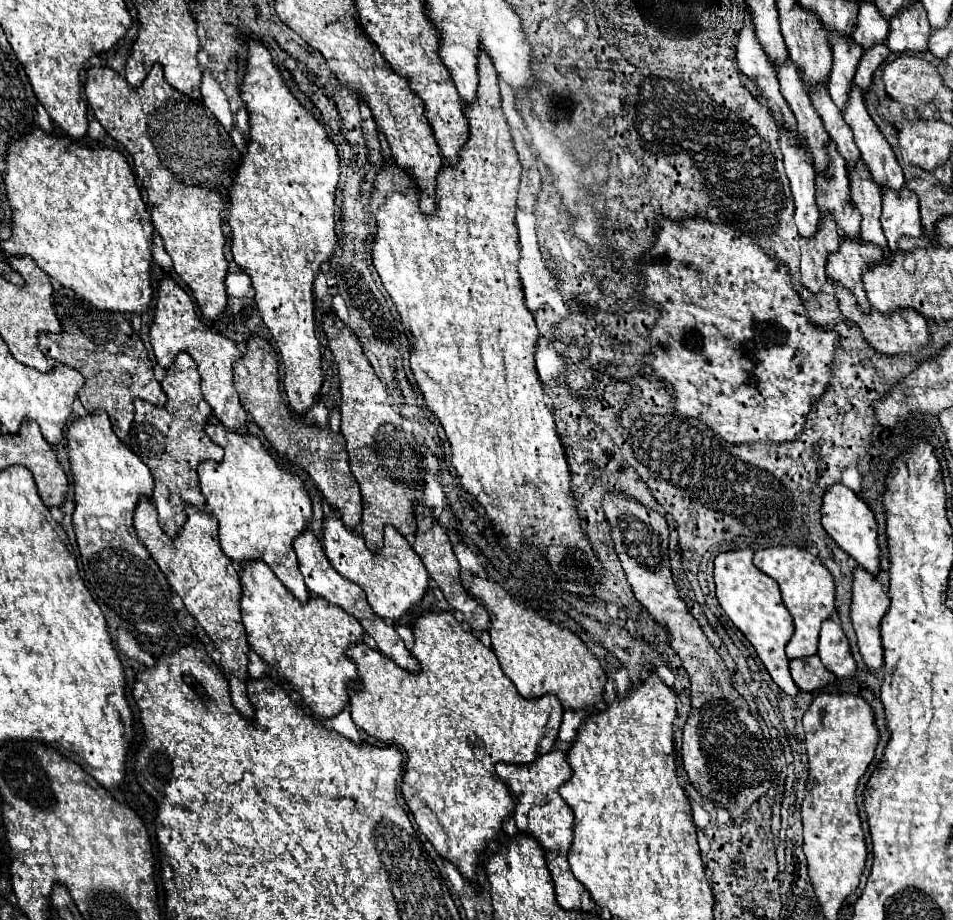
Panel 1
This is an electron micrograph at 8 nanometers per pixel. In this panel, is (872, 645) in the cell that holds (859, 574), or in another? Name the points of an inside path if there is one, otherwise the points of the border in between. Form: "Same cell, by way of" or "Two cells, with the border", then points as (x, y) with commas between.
Same cell, by way of (863, 603), (870, 639)

